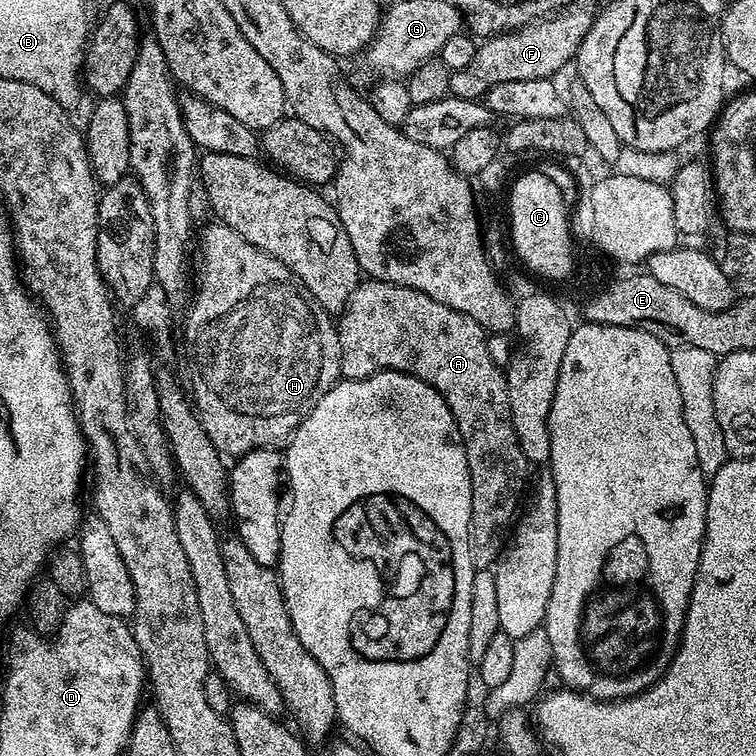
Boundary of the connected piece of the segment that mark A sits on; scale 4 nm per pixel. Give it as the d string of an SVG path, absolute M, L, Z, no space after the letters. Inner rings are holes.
M368 278L356 287L354 294L350 294L347 306L344 308L343 312L339 313L336 333L338 334L338 342L340 343L340 374L343 379L364 380L367 376L372 376L378 370L407 370L411 375L417 376L422 382L426 382L431 388L438 390L444 395L444 401L448 403L450 410L454 414L454 422L458 426L460 437L464 443L466 462L470 466L470 482L472 483L472 523L470 525L472 567L476 570L491 569L498 560L498 548L496 552L496 535L498 535L508 523L508 527L513 523L514 517L521 507L522 497L525 495L524 483L528 480L530 463L522 452L522 446L519 445L518 434L515 433L514 426L511 424L511 410L510 402L507 398L507 378L505 376L505 369L496 365L493 359L490 358L490 351L487 350L488 336L486 335L486 329L478 322L474 322L474 318L470 318L466 314L462 314L458 310L454 310L450 306L446 306L442 302L438 302L434 298L422 294L418 290L404 288L401 284L389 284L387 280L374 280Z

